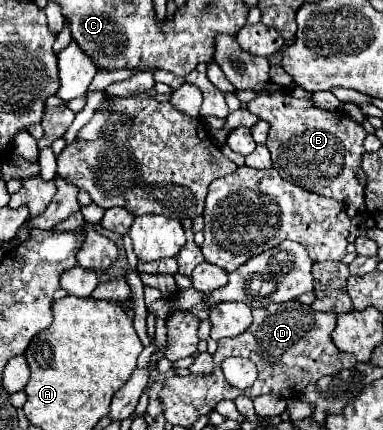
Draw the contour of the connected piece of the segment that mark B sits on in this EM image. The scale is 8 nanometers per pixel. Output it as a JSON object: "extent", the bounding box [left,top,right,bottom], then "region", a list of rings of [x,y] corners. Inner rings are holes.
{"extent":[249,87,367,205],"region":[[[267,87],[257,89],[257,97],[249,101],[249,111],[271,125],[267,149],[271,153],[273,167],[285,181],[347,205],[365,205],[363,185],[359,185],[355,177],[355,169],[361,167],[361,155],[365,153],[363,139],[367,133],[361,123],[353,121],[343,111],[323,111],[309,99],[293,99],[281,89],[267,93]]]}

